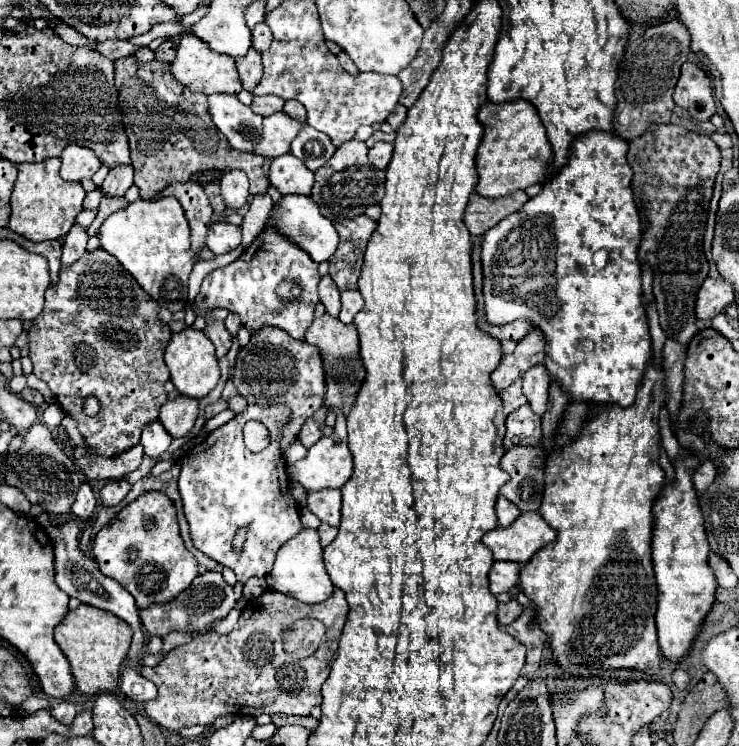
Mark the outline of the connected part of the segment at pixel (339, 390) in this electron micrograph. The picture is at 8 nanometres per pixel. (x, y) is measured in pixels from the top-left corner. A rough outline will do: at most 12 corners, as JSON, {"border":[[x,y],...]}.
{"border":[[324,313],[304,337],[322,353],[326,407],[348,415],[364,381],[354,325]]}

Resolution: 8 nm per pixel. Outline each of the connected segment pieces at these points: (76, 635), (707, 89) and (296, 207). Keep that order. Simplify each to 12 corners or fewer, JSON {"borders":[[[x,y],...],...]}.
{"borders":[[[92,605],[54,629],[76,687],[114,691],[132,631]],[[686,61],[674,103],[696,121],[716,113],[712,79]],[[282,195],[266,227],[316,263],[338,247],[332,221],[306,195]]]}

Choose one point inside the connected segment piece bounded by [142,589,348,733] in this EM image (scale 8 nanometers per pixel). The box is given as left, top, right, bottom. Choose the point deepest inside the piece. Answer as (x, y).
(248, 672)

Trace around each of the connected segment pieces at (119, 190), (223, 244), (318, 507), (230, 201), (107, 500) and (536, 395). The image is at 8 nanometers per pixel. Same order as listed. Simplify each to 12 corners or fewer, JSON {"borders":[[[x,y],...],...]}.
{"borders":[[[132,163],[110,169],[102,189],[122,197],[134,183]],[[212,223],[206,245],[216,255],[240,245],[240,227]],[[338,489],[308,493],[308,509],[330,527],[340,525]],[[228,171],[222,199],[228,209],[240,209],[248,199],[244,171]],[[124,479],[106,481],[98,491],[104,507],[118,505],[130,491]],[[544,365],[522,375],[522,391],[536,415],[548,411],[550,375]]]}

